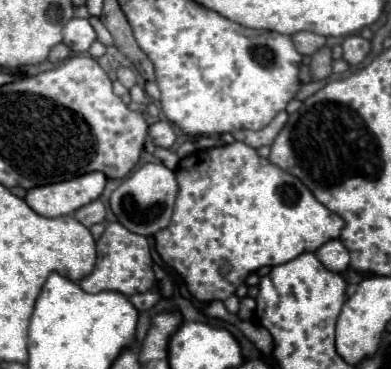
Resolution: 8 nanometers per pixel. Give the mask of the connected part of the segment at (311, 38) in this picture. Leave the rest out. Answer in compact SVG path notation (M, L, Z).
M310 31L294 33L290 39L294 41L296 49L298 49L302 55L312 55L314 51L318 51L320 47L324 47L324 45L326 45L326 37L316 35L316 33L310 33Z

